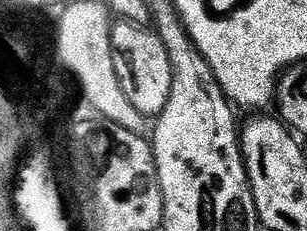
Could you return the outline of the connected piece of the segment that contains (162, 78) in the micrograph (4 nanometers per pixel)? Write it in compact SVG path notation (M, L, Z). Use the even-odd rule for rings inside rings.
M119 21L111 28L110 47L118 82L129 103L144 118L153 119L165 109L172 86L172 67L164 44L152 30L132 22Z

